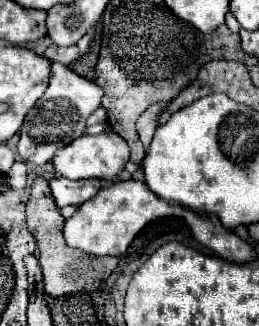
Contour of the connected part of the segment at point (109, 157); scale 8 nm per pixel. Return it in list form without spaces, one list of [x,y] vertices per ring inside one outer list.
[[[101,133],[101,135],[81,135],[75,141],[71,141],[69,145],[65,145],[63,149],[59,149],[53,155],[53,167],[57,171],[57,175],[67,177],[67,179],[89,179],[89,177],[97,177],[97,179],[115,179],[117,173],[125,167],[127,161],[130,160],[130,149],[127,143],[117,135],[117,133]]]

